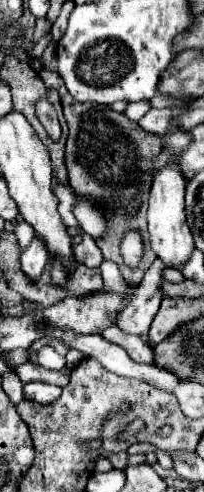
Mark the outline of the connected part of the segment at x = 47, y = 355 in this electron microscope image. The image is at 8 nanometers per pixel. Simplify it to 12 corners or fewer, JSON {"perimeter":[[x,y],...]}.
{"perimeter":[[53,348],[39,350],[39,364],[59,372],[65,368],[65,356]]}

